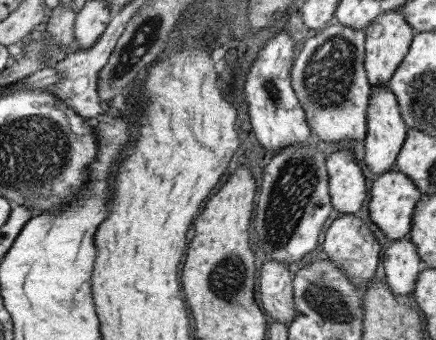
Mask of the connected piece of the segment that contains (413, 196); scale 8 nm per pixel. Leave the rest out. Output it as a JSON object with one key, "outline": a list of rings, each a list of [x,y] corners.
{"outline":[[[393,166],[387,173],[381,174],[369,188],[368,219],[383,232],[387,240],[399,240],[409,232],[412,212],[420,196],[413,181],[407,179],[399,170],[394,170]]]}

